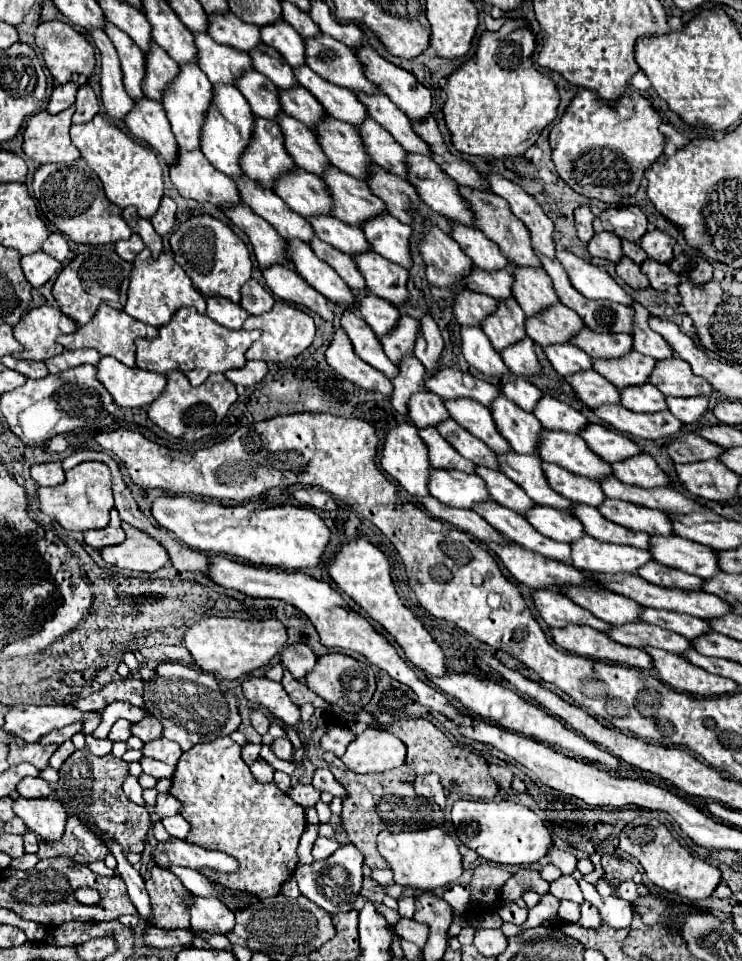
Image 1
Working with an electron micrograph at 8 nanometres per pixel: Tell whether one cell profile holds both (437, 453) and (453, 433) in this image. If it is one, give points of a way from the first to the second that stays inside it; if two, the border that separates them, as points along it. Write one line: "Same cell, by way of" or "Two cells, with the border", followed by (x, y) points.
Two cells, with the border (435, 426), (438, 433), (462, 457), (472, 461), (475, 466)

